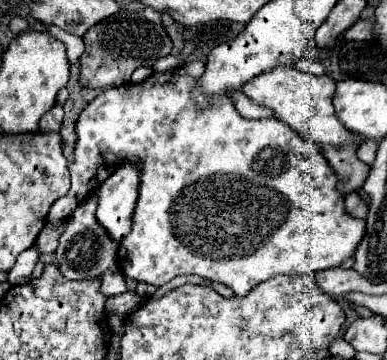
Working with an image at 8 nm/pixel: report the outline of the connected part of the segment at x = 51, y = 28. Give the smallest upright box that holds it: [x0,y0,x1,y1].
[47,24,83,64]

